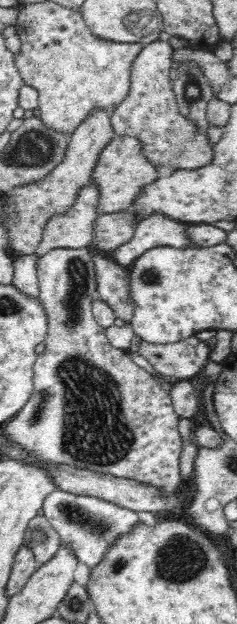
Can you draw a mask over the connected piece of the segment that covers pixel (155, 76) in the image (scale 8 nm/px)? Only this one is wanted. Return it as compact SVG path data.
M158 39L146 44L132 64L126 99L110 113L115 135L135 139L142 157L162 176L174 170L206 167L214 157L207 130L200 130L196 120L178 108L172 83L173 66L174 48L169 41Z

